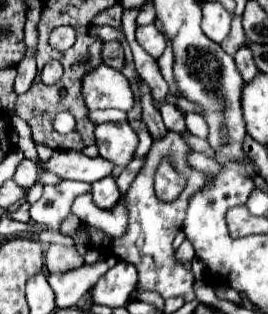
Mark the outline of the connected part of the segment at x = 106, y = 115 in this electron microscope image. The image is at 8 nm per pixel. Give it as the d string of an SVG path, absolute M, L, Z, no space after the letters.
M95 110L89 113L89 118L96 124L123 122L123 120L127 120L127 114L125 112L119 112L119 110Z

